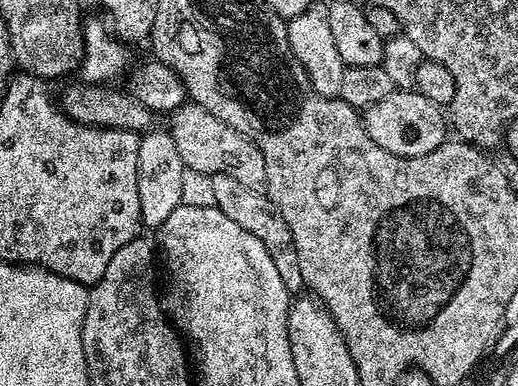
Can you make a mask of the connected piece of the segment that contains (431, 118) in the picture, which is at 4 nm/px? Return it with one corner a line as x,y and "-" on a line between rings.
396,90
389,94
389,98
373,102
373,106
362,109
361,115
369,138
373,138
381,150
389,150
389,154
429,154
429,150
440,148
449,136
449,120
444,109
437,102
429,102
425,94
414,90

